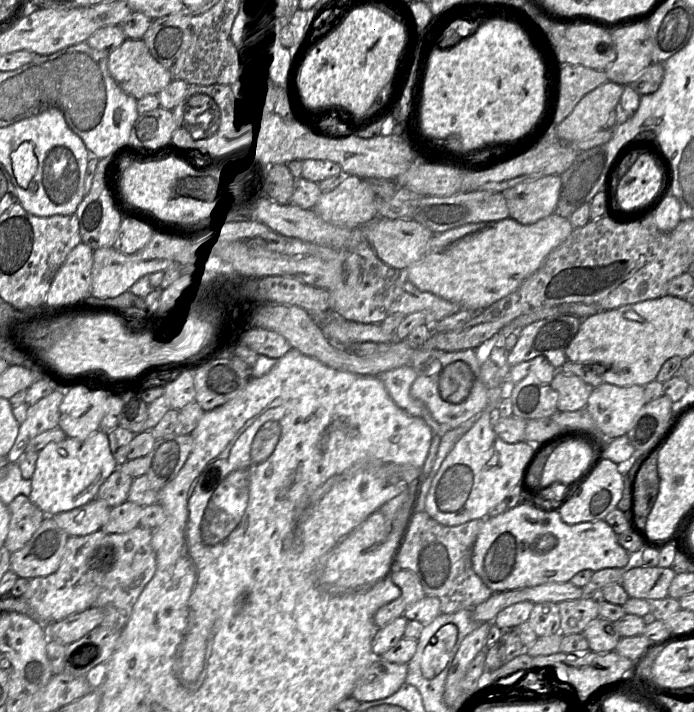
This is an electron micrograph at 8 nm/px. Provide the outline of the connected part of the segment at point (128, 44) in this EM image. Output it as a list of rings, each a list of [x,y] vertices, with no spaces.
[[[127,37],[123,43],[110,52],[108,69],[121,89],[137,99],[160,93],[174,79],[174,73],[169,66],[154,56],[143,38]]]

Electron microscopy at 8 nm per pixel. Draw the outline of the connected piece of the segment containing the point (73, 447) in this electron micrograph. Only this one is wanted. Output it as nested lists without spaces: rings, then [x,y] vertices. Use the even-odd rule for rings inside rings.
[[[99,429],[85,439],[66,437],[60,442],[51,442],[38,452],[29,498],[47,516],[55,516],[95,499],[102,484],[118,468],[108,430]]]

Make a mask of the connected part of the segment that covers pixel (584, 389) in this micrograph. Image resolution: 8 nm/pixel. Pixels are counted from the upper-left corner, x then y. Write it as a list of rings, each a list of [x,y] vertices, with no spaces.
[[[557,371],[550,386],[558,393],[558,412],[570,412],[586,407],[594,387],[576,375]]]

